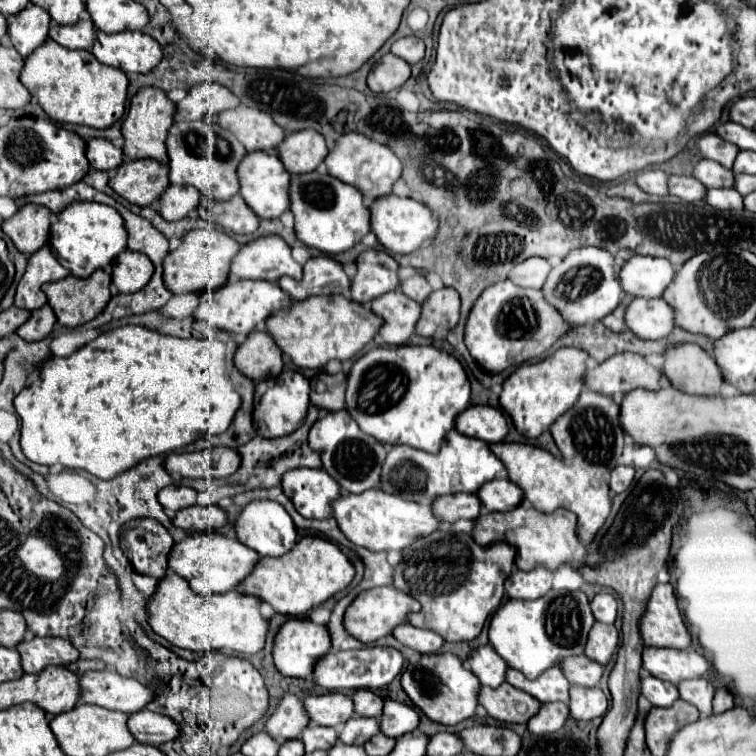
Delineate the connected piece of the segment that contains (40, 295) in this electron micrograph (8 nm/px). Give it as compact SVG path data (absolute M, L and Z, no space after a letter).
M46 245L40 251L36 251L26 267L24 277L18 283L14 305L20 309L34 311L38 307L46 305L46 295L42 291L44 283L66 279L70 273L66 267L62 267L54 255L54 251Z

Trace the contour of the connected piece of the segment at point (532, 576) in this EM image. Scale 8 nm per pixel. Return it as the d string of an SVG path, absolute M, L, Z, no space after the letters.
M536 567L536 571L514 569L504 587L510 599L540 599L552 589L552 573L544 567Z

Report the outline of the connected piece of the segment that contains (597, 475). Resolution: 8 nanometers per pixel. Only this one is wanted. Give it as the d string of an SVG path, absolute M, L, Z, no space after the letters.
M582 391L574 407L568 409L564 417L560 417L550 427L550 431L558 449L562 451L562 459L556 459L548 451L524 443L498 443L490 447L496 451L496 457L504 461L508 479L524 489L524 497L534 509L548 515L556 509L568 509L576 513L580 541L592 543L612 511L608 479L624 451L626 435L620 425L620 407L608 395Z

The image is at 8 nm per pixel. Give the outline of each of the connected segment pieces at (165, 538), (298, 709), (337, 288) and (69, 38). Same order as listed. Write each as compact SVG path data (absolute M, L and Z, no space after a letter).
M154 519L132 521L124 533L126 555L140 575L162 579L168 569L168 555L174 547L170 533Z
M286 693L274 713L266 719L266 733L274 737L278 743L288 739L298 739L300 731L308 725L308 717L304 715L304 707L296 695Z
M328 255L306 261L302 283L296 283L294 279L280 279L280 287L296 301L312 295L348 295L350 285L352 283L342 265Z
M88 13L74 27L54 23L50 31L50 39L68 49L92 49L92 43L96 43L96 35L96 27Z

